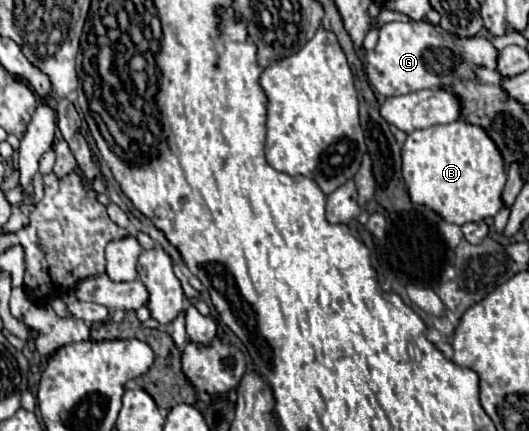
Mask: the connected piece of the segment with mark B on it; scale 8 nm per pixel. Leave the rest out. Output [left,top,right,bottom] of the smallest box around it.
[402,121,508,223]

